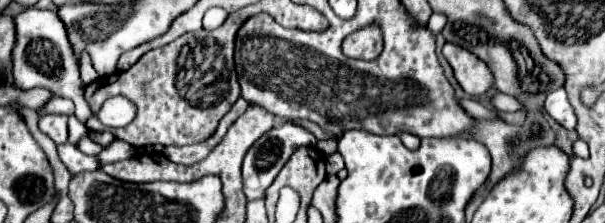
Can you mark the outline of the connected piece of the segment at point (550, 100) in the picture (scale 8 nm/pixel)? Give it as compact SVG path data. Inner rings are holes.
M563 88L551 92L547 98L545 98L545 110L547 114L557 120L563 128L567 130L575 130L577 128L577 116L575 116L575 110L571 108L569 100L567 100L567 94Z

